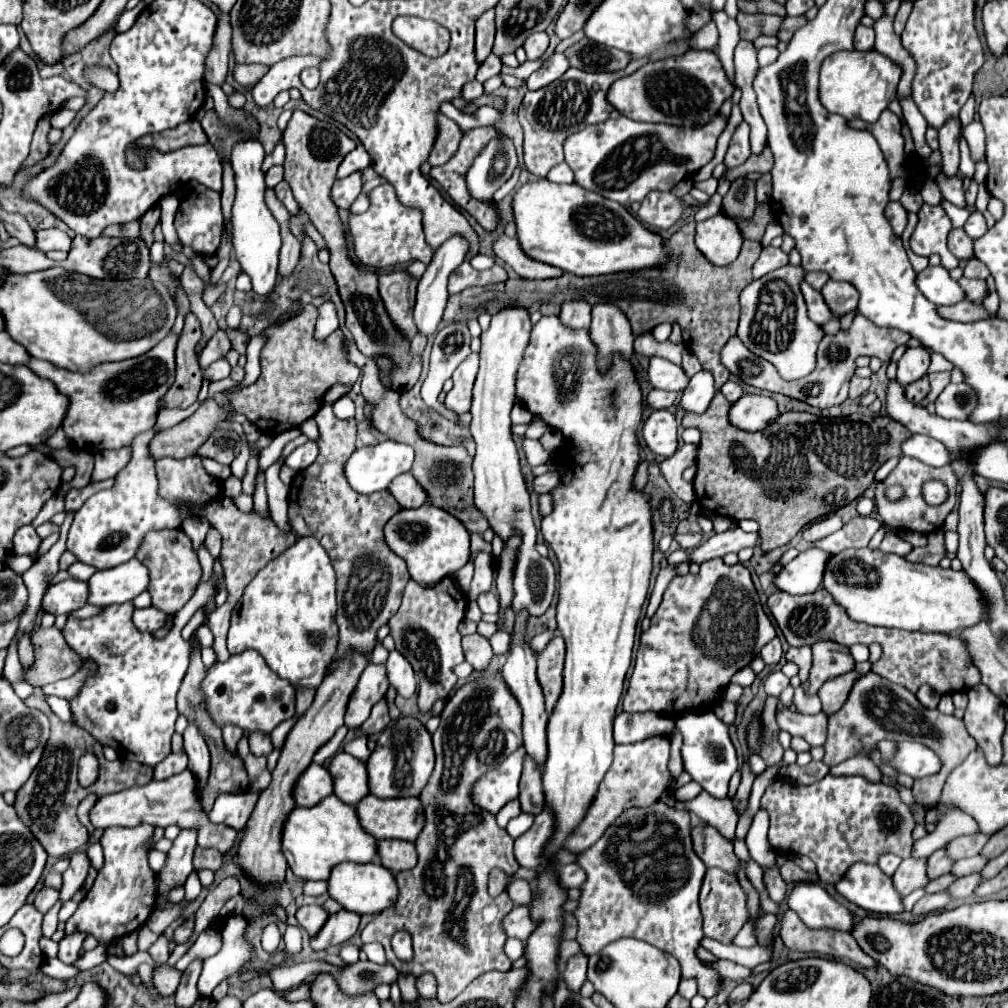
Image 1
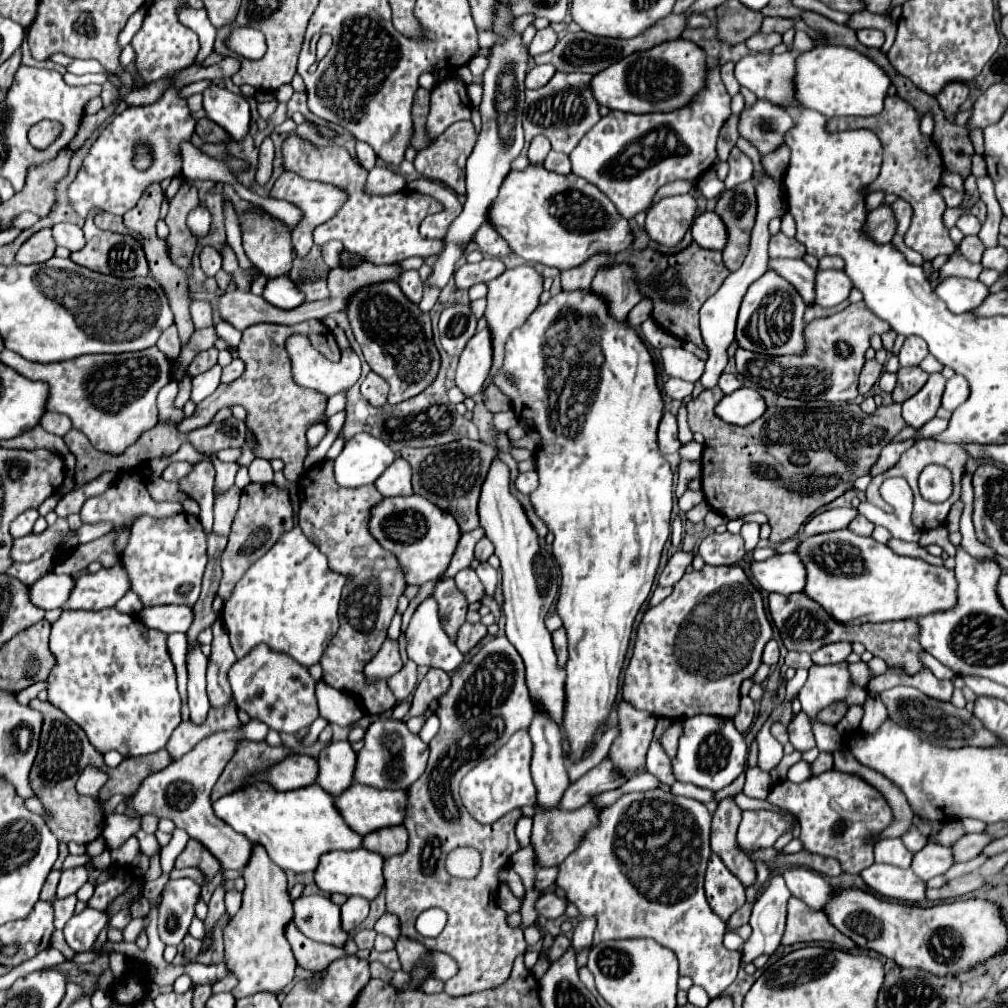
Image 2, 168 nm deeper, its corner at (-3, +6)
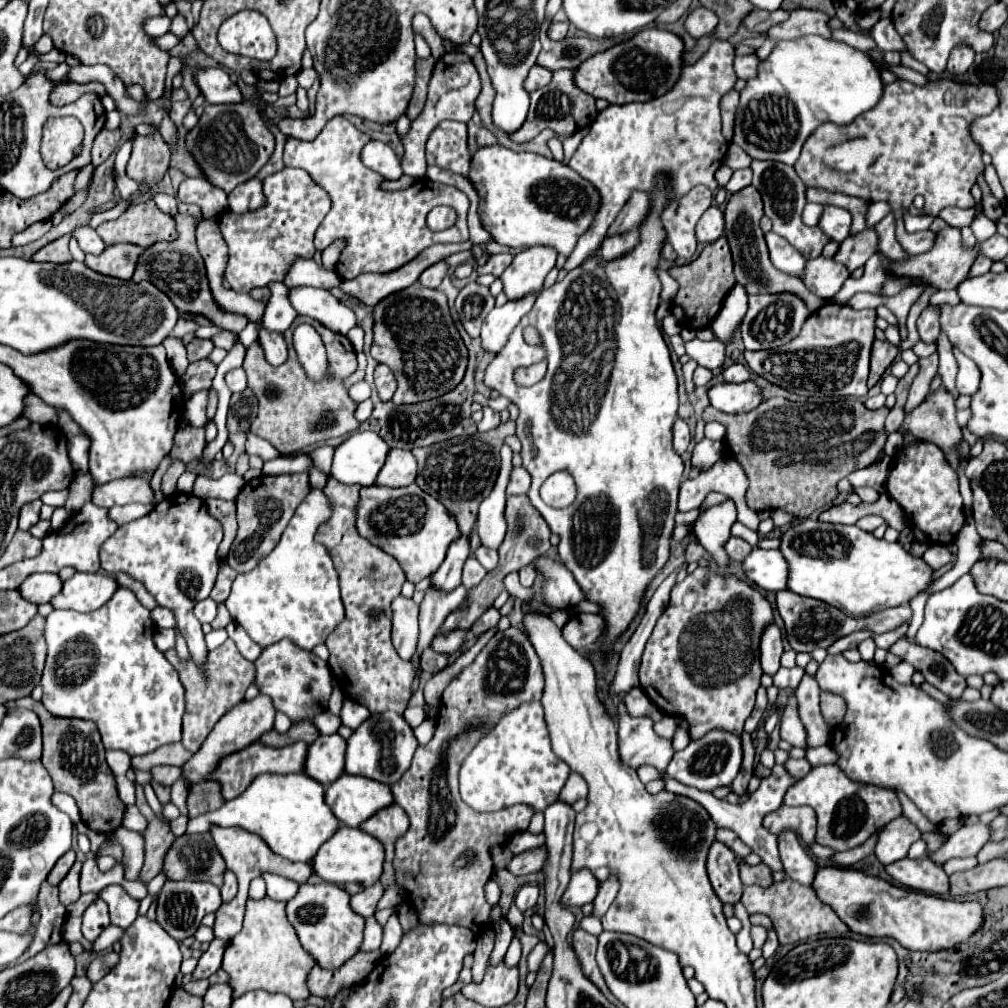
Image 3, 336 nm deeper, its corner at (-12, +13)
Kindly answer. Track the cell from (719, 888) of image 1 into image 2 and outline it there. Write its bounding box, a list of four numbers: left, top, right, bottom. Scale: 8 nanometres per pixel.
[706,852,746,920]

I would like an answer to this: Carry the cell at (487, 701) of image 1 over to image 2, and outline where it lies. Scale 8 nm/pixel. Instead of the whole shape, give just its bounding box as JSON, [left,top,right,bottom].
[384,636,534,996]

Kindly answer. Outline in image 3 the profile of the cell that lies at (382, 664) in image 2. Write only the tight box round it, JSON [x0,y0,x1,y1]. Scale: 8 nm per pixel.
[393,597,419,659]

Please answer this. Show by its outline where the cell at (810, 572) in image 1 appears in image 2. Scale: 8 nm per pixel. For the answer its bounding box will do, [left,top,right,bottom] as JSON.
[750,552,806,594]

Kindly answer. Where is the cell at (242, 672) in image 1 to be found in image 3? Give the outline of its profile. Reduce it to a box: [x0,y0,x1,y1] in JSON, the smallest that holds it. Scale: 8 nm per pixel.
[255,639,333,723]

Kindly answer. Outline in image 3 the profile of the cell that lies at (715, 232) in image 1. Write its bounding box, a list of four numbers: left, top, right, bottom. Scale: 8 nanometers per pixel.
[697,205,725,243]

